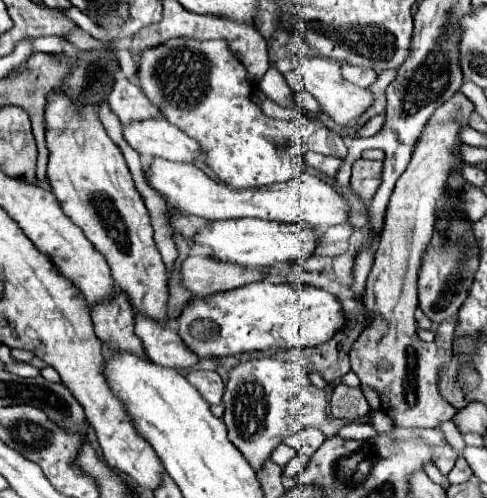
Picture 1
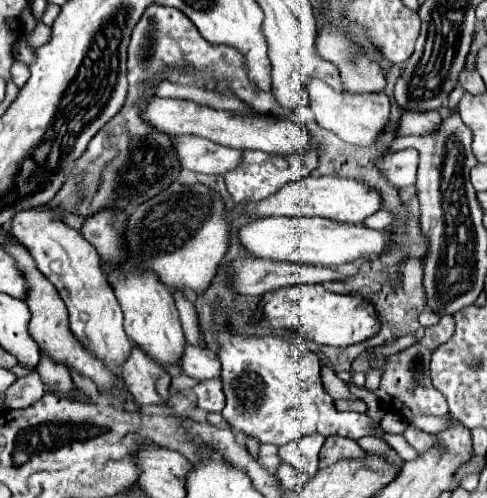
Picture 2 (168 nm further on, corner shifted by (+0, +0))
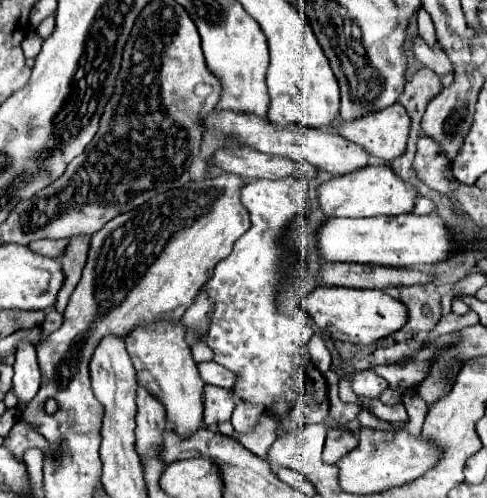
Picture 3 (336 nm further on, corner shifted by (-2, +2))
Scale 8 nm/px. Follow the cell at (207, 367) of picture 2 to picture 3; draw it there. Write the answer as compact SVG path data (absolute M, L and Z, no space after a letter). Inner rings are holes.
M204 362L204 364L198 364L198 370L200 370L200 376L206 384L214 384L214 386L220 386L220 388L226 388L232 392L236 380L238 380L238 374L226 370L224 366L218 366L216 362Z

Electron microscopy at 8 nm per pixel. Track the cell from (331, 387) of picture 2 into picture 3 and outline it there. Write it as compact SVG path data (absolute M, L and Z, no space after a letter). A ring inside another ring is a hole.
M360 398L364 404L370 406L370 410L380 418L380 420L388 420L394 424L402 424L409 420L409 416L402 402L394 404L394 406L384 406L380 400L368 400L368 398Z

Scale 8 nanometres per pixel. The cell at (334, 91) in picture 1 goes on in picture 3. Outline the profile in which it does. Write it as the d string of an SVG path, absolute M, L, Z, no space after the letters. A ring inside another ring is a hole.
M392 104L392 108L382 108L364 116L364 120L352 120L340 124L338 134L346 140L360 144L372 156L392 162L406 152L410 134L410 116L402 104Z

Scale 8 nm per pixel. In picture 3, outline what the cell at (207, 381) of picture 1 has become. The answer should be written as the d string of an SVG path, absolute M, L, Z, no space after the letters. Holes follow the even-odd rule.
M204 386L204 424L216 426L228 422L234 412L234 400L228 390L220 386Z

